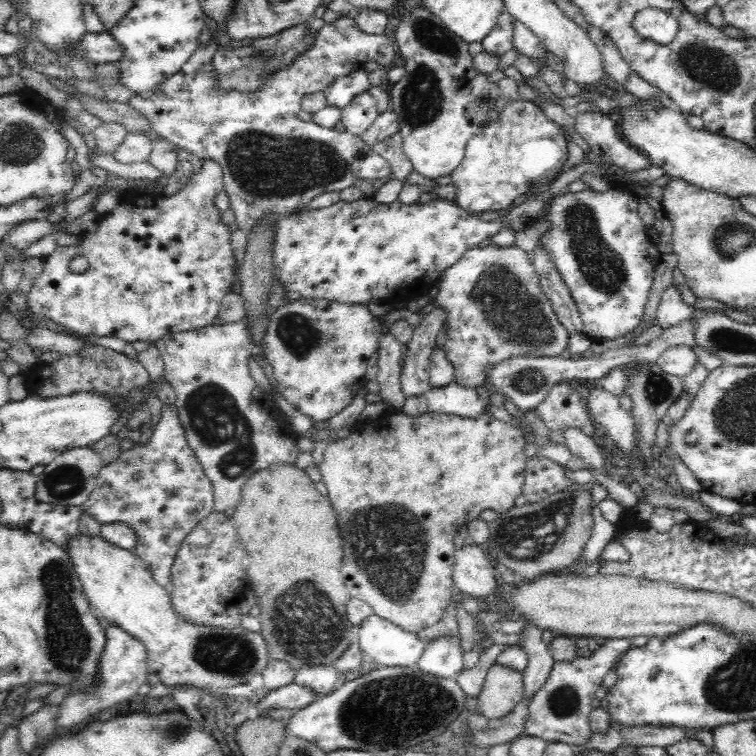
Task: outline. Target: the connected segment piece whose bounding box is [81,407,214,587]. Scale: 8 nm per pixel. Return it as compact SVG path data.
M175 407L163 408L162 419L155 427L148 444L143 447L136 444L130 450L121 451L121 455L114 462L103 467L96 489L81 508L102 524L123 522L132 527L136 533L137 544L133 551L142 559L156 584L166 587L169 584L170 565L183 536L186 536L202 517L213 511L213 498L212 485L206 479L194 451L186 442Z

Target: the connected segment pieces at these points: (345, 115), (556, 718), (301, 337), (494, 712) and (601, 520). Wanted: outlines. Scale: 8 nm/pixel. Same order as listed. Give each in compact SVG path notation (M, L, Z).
M369 90L357 94L341 112L341 121L348 133L360 136L379 115L376 99Z
M607 639L600 646L594 646L591 657L574 657L568 662L553 662L544 686L530 700L530 716L526 720L526 733L542 740L560 741L573 748L590 742L591 730L589 716L593 711L592 700L596 690L603 686L605 674L612 670L619 657L630 647L630 639Z
M312 298L296 300L272 312L262 353L272 366L274 377L280 385L280 392L283 393L285 400L314 423L328 421L353 402L355 394L361 387L370 359L377 352L381 327L379 317L375 317L367 306Z
M496 663L488 669L475 703L478 713L490 721L506 716L522 697L521 673Z
M597 504L591 506L591 515L593 516L593 529L591 537L583 548L580 559L584 566L590 566L597 561L601 552L606 548L615 534L615 524L603 517L602 511Z

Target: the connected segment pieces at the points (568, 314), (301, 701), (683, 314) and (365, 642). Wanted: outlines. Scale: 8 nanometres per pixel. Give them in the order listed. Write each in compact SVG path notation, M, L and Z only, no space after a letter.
M536 246L535 263L532 265L539 278L540 290L550 303L558 322L568 331L568 335L588 338L585 333L585 324L566 285L551 264L545 250L541 250L539 246Z
M290 682L270 691L268 696L258 702L259 716L268 716L268 712L274 709L298 710L306 708L317 699L316 696L318 693L314 693L314 689Z
M668 287L662 294L660 304L655 312L655 324L663 330L691 318L692 306L684 303L680 293L674 287Z
M375 615L359 624L356 641L360 654L374 667L414 665L427 644Z

